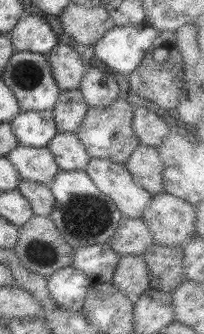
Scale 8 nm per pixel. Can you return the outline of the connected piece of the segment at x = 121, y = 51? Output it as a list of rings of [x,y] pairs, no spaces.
[[[145,24],[115,25],[96,41],[93,46],[93,57],[104,70],[110,69],[126,77],[148,54],[158,32]]]

